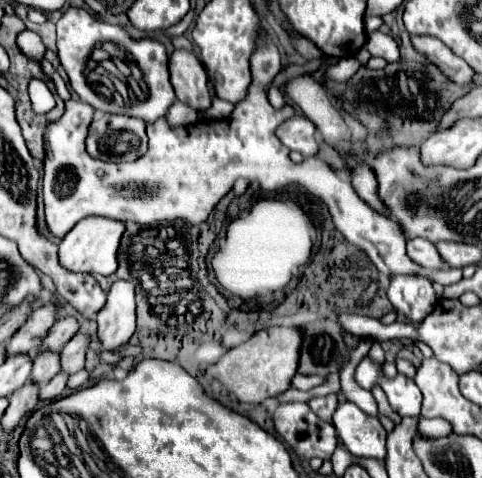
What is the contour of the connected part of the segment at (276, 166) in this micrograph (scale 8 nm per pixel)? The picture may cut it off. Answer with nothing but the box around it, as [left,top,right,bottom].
[43,27,415,281]

